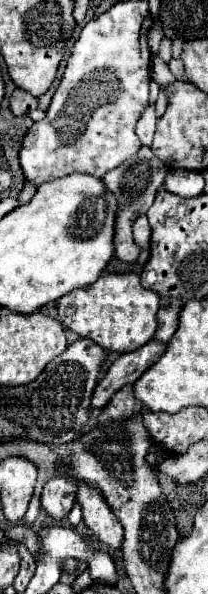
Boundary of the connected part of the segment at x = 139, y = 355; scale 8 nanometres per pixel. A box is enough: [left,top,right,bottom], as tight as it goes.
[92,339,166,409]

